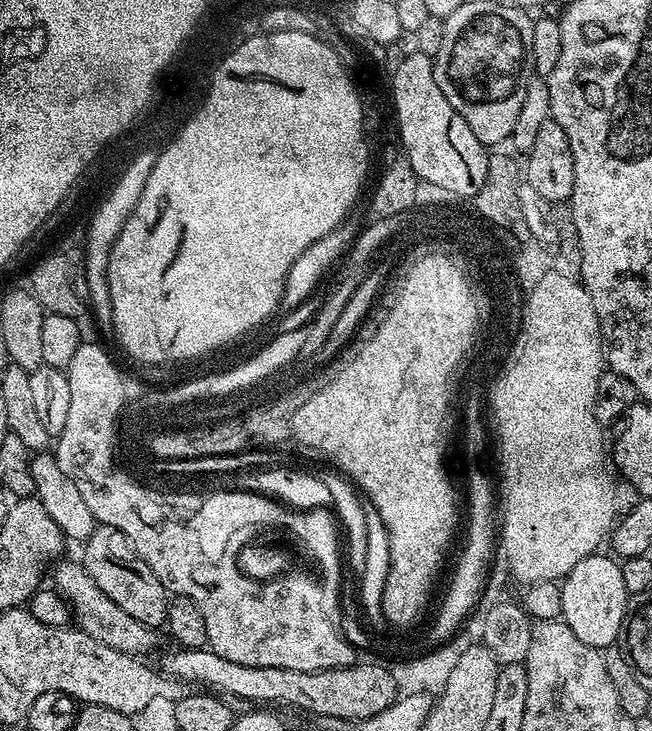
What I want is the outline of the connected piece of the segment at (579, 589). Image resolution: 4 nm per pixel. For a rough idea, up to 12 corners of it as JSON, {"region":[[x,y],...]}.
{"region":[[611,555],[560,584],[565,624],[598,649],[619,641],[629,593]]}

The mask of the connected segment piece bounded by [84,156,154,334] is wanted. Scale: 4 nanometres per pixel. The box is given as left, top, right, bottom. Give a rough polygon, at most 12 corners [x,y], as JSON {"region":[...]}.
{"region":[[140,156],[84,238],[90,316],[112,332],[110,254],[150,178]]}

